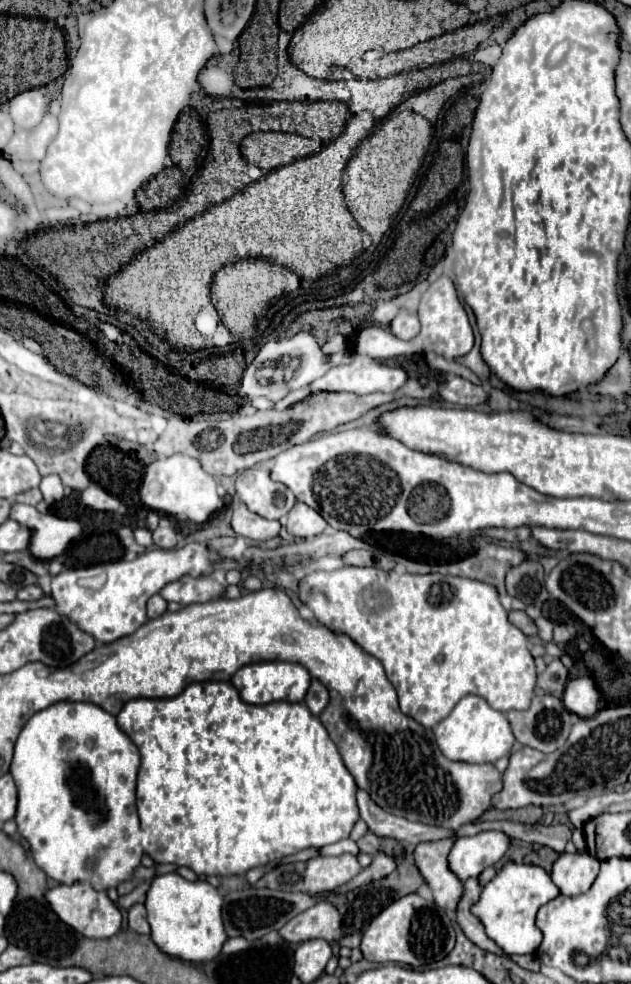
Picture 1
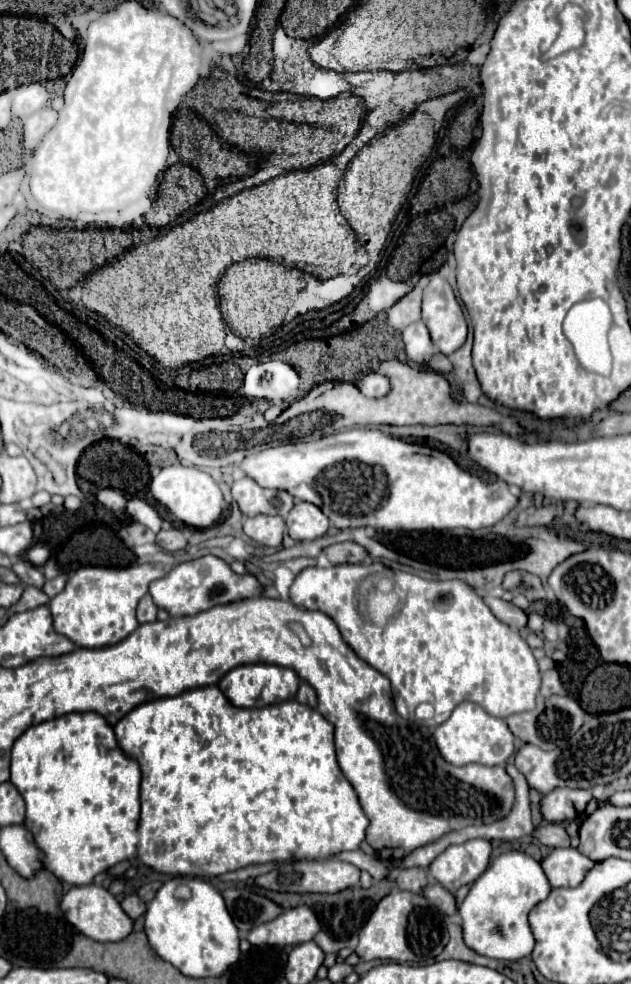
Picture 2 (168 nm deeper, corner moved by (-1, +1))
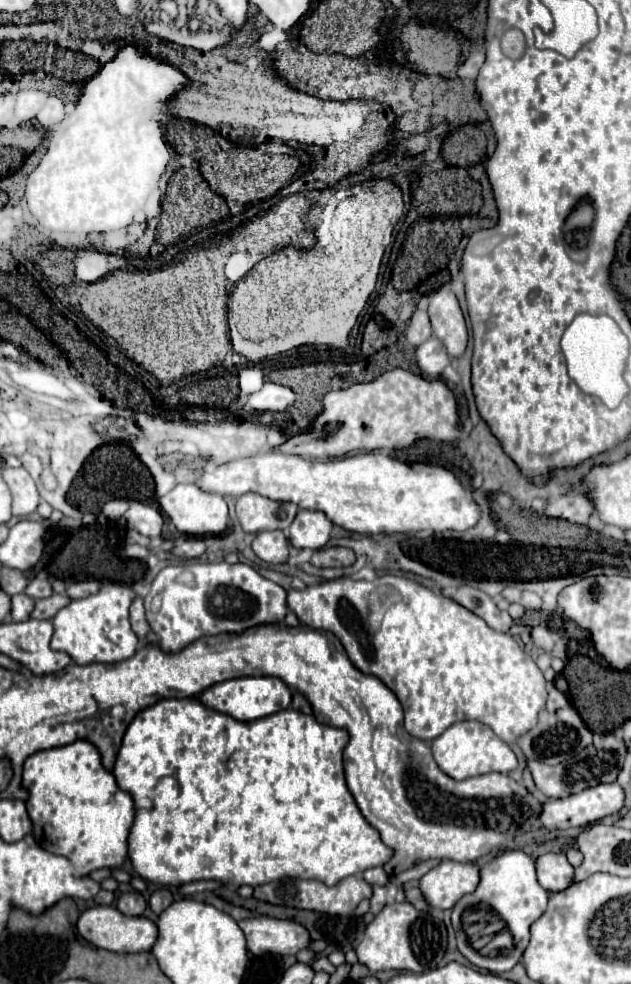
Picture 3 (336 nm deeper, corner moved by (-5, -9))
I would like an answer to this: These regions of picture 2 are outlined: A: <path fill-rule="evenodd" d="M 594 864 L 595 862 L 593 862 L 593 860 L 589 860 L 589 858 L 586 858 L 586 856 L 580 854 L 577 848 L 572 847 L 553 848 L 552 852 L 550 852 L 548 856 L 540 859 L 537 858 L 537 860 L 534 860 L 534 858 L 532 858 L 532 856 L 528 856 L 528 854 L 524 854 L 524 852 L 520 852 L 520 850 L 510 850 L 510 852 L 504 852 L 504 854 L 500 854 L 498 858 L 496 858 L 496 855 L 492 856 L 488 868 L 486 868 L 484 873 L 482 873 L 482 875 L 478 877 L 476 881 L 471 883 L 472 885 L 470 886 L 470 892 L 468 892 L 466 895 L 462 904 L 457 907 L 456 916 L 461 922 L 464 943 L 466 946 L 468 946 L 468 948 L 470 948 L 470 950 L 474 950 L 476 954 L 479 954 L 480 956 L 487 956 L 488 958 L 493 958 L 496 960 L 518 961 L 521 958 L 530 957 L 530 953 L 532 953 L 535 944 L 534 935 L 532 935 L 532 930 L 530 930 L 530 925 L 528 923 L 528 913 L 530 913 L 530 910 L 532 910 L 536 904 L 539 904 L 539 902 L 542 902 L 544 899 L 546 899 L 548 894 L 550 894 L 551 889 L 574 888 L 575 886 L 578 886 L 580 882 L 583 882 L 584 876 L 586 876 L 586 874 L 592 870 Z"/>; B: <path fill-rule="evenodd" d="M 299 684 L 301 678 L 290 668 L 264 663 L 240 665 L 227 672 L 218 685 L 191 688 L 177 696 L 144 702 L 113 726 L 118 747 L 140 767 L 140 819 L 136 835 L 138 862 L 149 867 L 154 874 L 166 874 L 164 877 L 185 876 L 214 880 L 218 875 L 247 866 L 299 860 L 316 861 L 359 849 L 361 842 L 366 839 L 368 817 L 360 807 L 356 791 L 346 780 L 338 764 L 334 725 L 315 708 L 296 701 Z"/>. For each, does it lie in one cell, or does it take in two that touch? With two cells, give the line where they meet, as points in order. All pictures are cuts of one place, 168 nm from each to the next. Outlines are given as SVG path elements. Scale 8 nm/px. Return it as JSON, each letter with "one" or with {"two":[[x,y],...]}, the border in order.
{"A":{"two":[[540,859],[541,869],[551,888]]},"B":{"two":[[217,685],[219,690],[232,703],[240,707],[262,707],[285,699],[295,699]]}}

